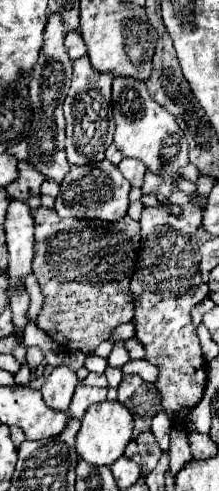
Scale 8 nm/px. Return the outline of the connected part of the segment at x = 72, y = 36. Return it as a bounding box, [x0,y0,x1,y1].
[64,31,86,61]

